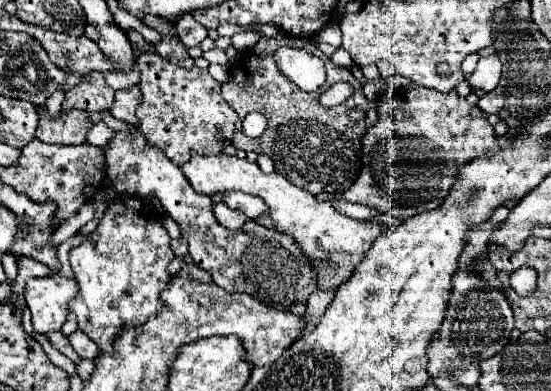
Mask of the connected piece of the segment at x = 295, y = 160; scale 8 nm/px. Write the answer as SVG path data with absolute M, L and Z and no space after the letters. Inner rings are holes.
M290 35L274 37L274 39L262 37L252 49L242 51L236 63L230 67L230 79L228 83L222 85L222 97L238 113L232 145L242 151L268 155L274 161L276 171L282 173L290 183L318 195L318 193L342 193L356 181L362 169L362 145L360 145L362 137L378 121L376 103L364 97L362 85L352 77L348 69L336 67L330 61L330 57L326 57L320 49L316 49L314 43L310 43L308 39L294 39ZM284 45L304 49L324 61L328 77L320 91L306 93L298 85L294 85L288 77L282 75L282 71L274 61L274 53L278 47L284 47ZM334 81L350 83L354 87L354 95L348 97L342 105L326 109L318 103L318 97L322 91L328 91ZM358 105L366 111L366 119L360 123L354 123L348 119L348 111ZM250 111L258 111L268 119L268 129L256 139L246 137L242 133L242 119Z

